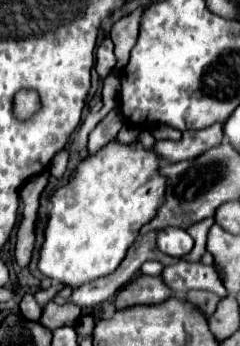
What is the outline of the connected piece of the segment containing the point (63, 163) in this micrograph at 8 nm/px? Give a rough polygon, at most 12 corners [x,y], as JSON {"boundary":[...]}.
{"boundary":[[62,150],[54,156],[49,173],[61,178],[69,161],[69,153]]}

